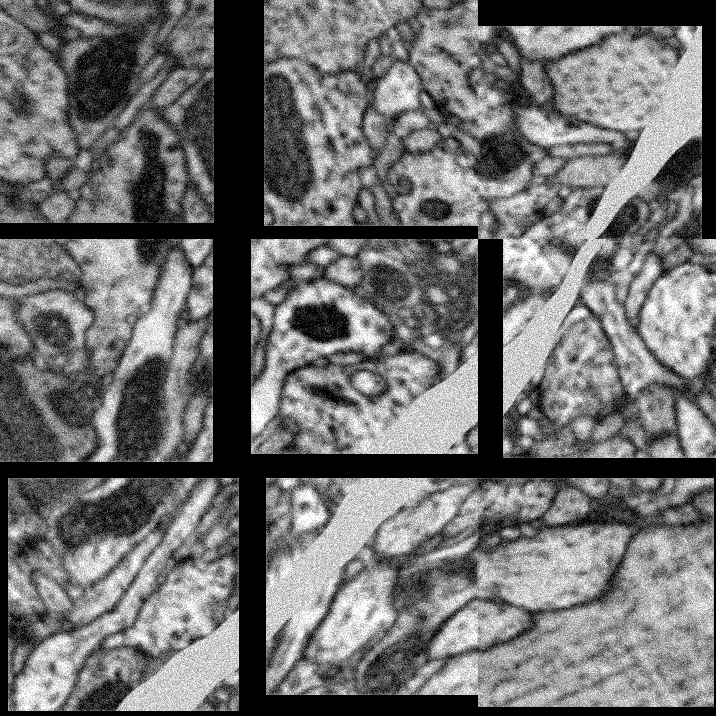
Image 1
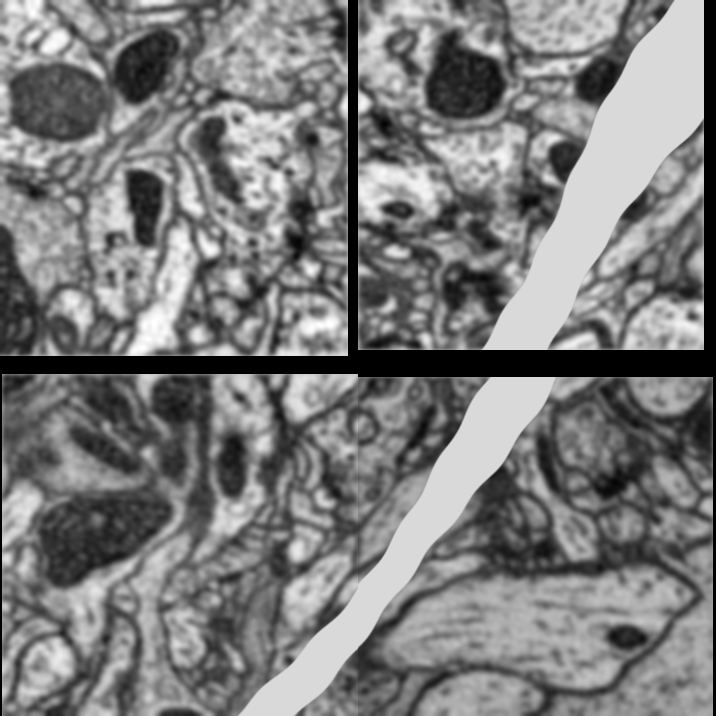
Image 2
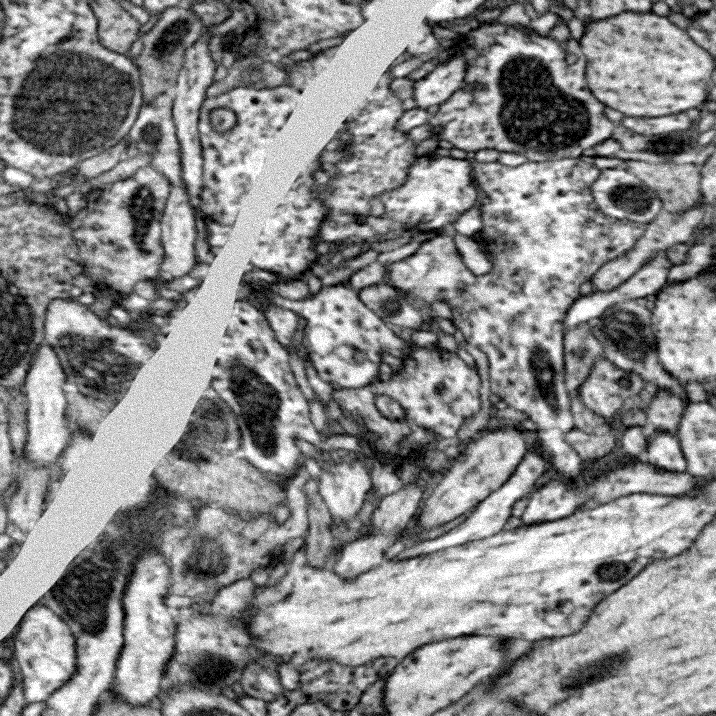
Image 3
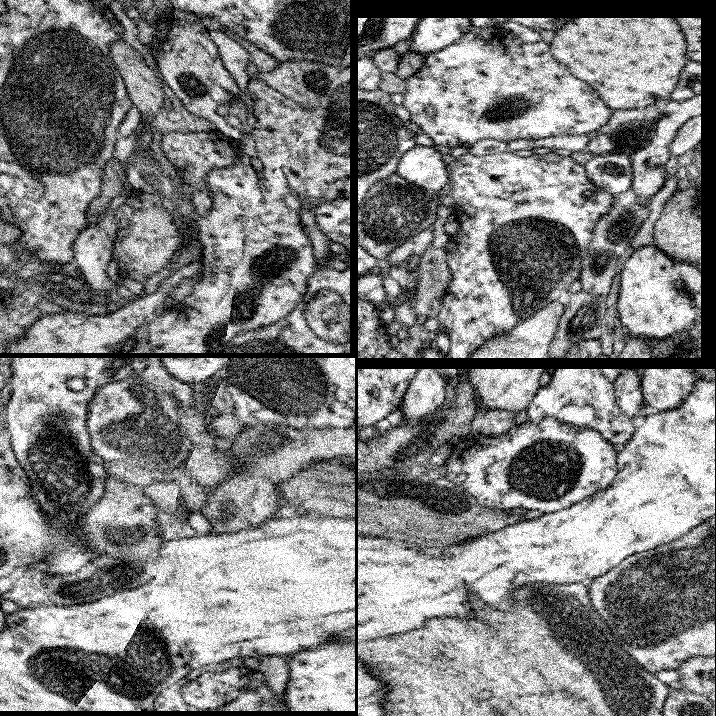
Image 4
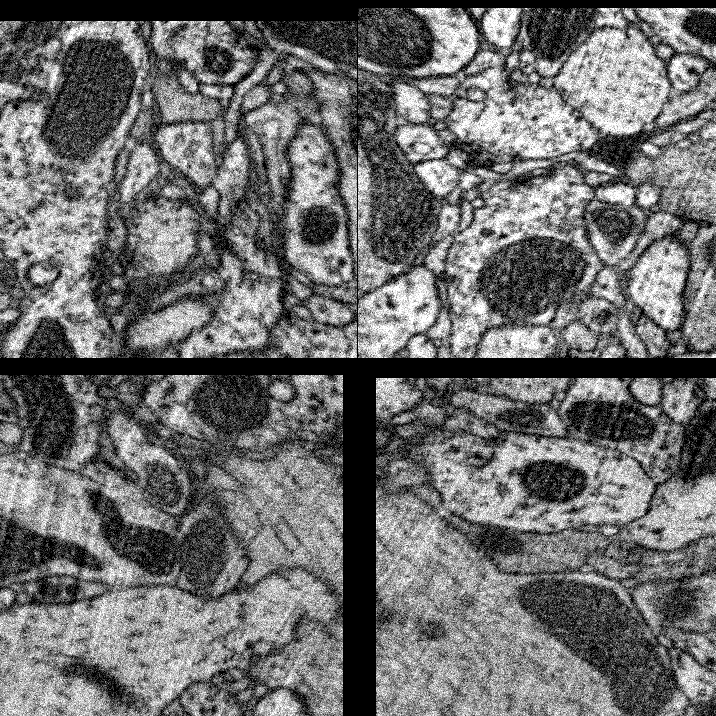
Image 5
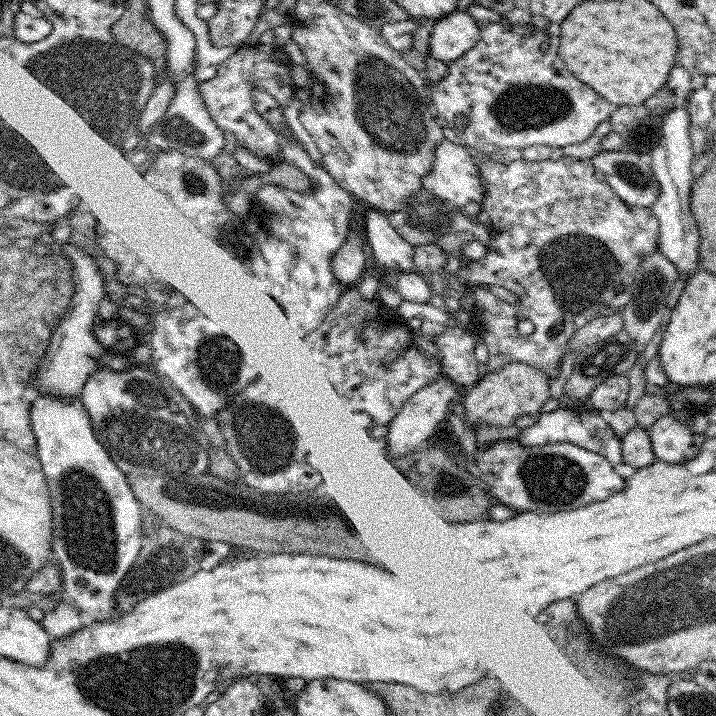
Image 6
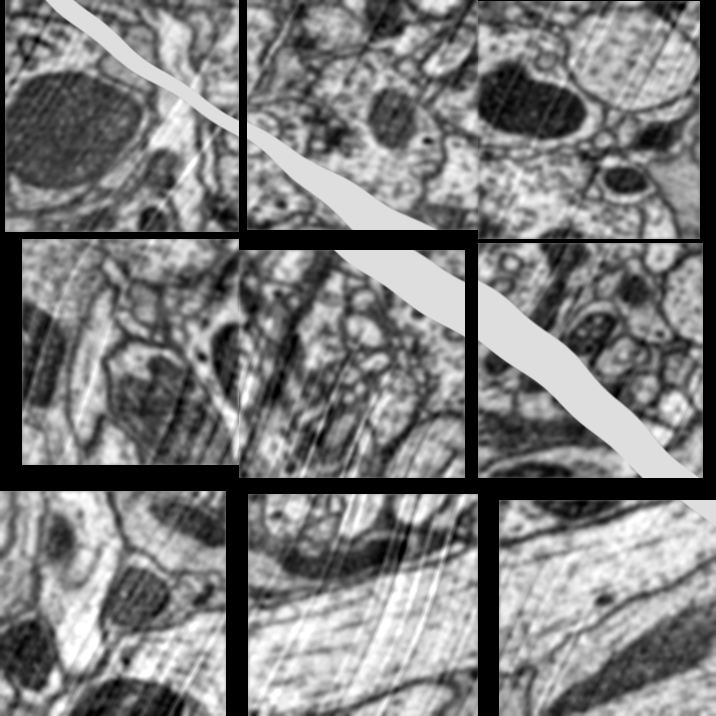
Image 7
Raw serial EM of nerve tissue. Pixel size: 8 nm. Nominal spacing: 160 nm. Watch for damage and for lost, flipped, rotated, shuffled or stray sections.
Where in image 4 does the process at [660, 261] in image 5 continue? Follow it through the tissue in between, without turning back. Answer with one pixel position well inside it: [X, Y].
[655, 298]

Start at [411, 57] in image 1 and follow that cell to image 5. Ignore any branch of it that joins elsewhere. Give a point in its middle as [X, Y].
[508, 125]

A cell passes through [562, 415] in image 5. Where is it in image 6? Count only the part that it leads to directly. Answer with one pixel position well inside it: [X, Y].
[590, 430]

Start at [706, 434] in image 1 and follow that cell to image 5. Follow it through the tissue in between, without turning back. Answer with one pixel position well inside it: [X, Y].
[680, 399]

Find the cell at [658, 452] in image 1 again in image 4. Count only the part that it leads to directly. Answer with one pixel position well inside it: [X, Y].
[626, 388]

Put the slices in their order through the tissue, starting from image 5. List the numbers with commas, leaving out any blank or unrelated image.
5, 4, 6, 7, 3, 2, 1

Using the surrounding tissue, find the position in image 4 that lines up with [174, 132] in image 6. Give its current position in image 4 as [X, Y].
[147, 180]

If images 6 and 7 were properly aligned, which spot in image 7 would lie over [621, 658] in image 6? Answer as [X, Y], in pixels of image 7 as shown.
[624, 702]

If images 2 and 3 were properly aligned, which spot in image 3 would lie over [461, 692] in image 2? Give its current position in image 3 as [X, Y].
[453, 654]

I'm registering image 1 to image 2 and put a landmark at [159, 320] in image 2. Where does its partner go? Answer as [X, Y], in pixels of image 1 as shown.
[151, 324]

